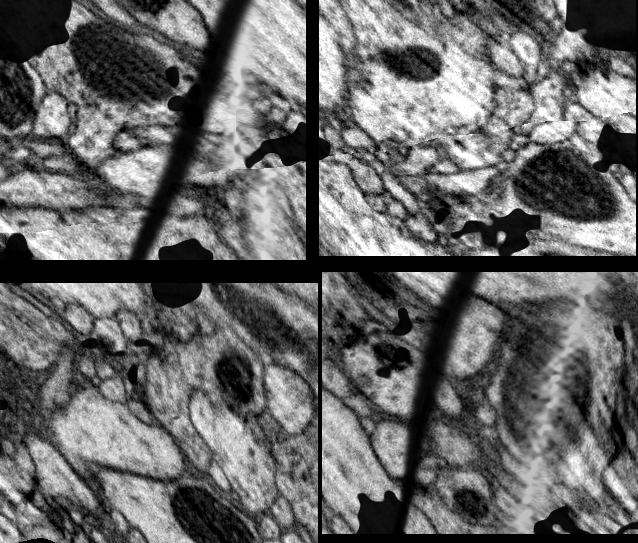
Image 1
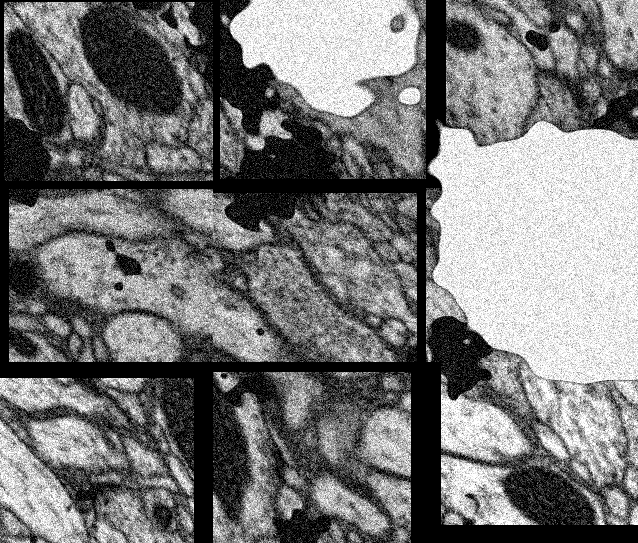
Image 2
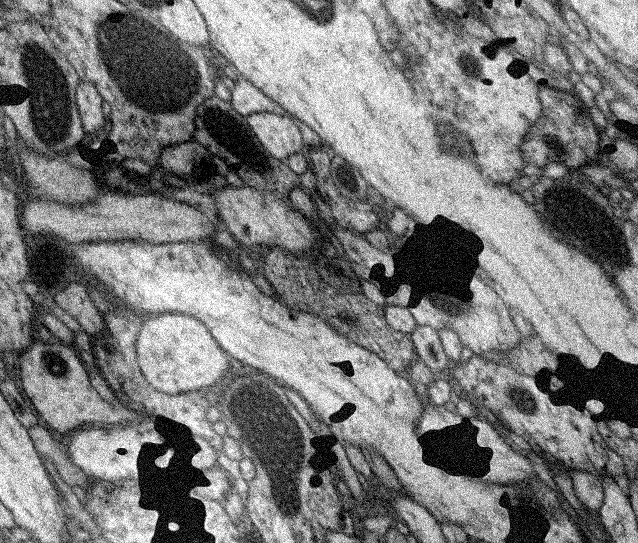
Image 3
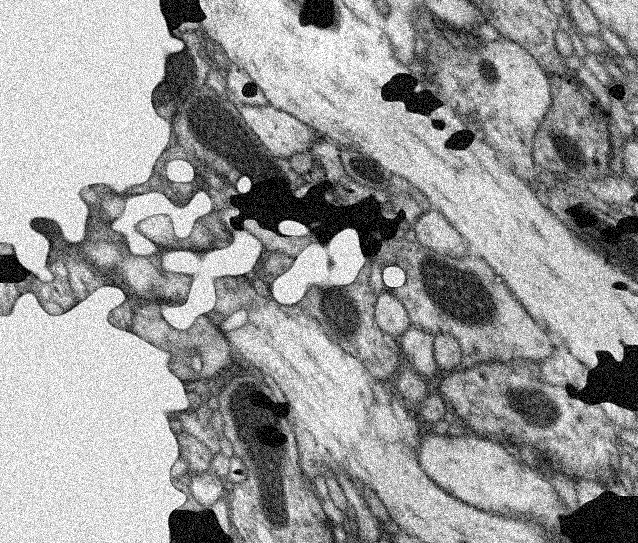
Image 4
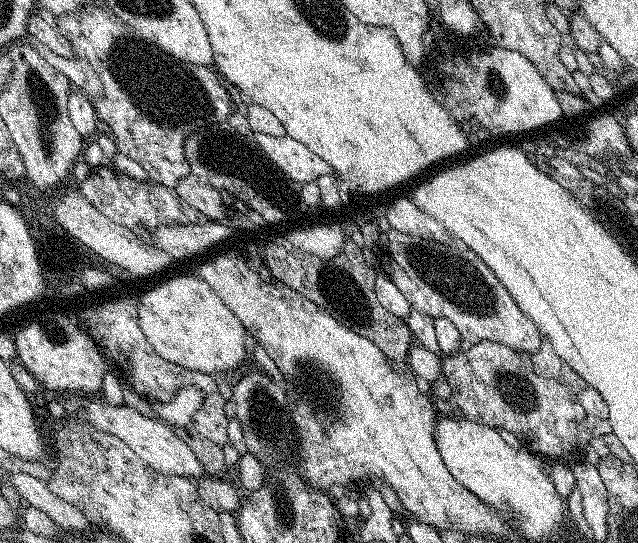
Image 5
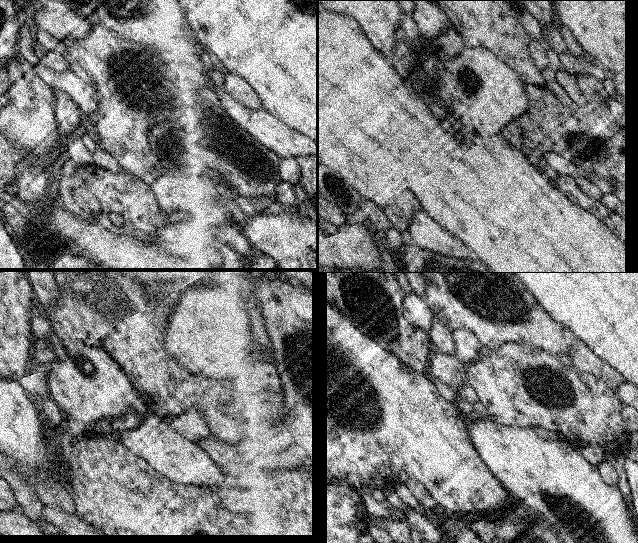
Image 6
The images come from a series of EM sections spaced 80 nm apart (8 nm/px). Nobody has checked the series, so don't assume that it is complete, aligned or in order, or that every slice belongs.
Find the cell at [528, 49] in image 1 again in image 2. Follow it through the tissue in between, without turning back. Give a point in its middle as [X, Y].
[566, 46]

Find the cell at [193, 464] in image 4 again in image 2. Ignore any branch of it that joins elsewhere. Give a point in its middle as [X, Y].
[147, 462]

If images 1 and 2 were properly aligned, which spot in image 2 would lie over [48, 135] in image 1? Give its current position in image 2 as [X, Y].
[82, 137]

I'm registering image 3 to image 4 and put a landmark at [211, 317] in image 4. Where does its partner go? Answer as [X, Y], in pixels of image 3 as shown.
[218, 326]

